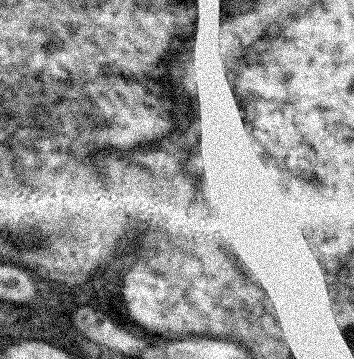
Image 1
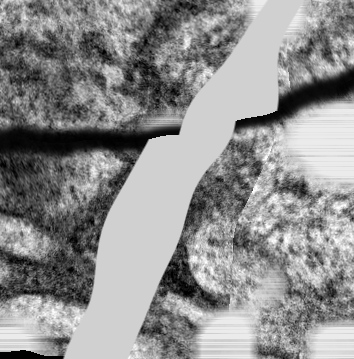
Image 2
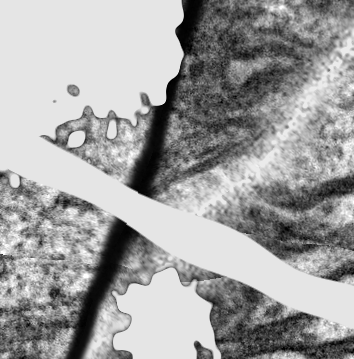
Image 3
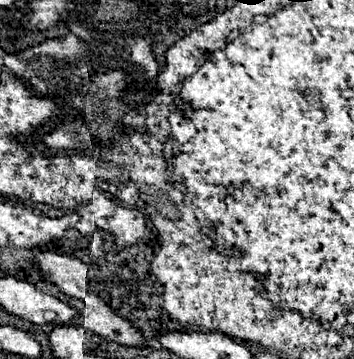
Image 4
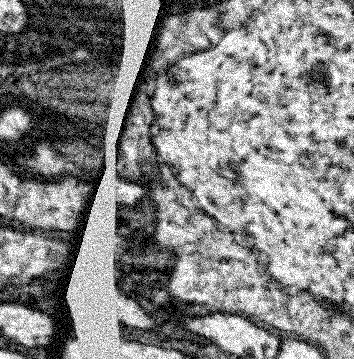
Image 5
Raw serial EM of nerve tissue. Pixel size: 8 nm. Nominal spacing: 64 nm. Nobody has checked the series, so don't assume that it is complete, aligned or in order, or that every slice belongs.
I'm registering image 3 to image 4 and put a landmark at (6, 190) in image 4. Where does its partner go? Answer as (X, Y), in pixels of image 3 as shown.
(335, 180)

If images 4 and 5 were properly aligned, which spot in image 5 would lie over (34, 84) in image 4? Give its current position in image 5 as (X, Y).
(35, 103)

